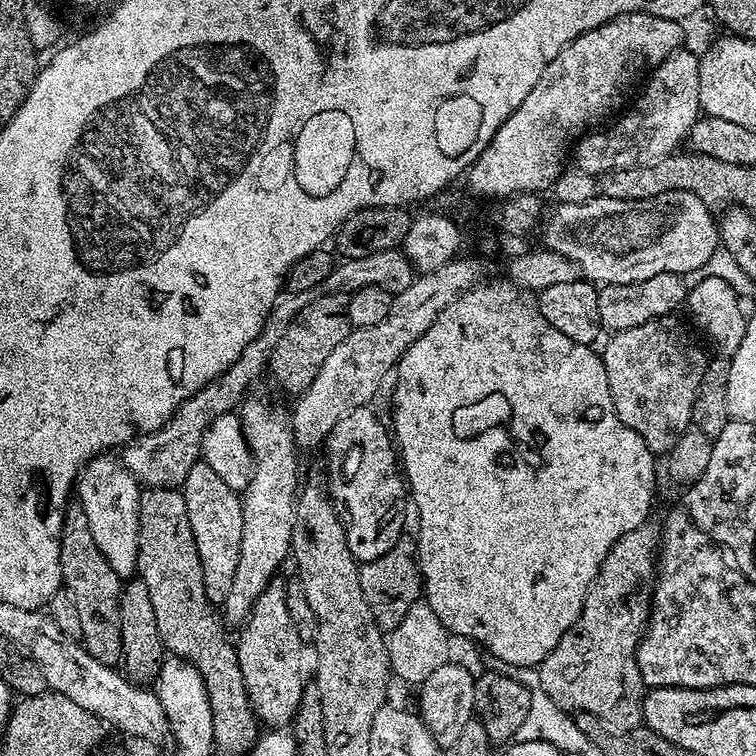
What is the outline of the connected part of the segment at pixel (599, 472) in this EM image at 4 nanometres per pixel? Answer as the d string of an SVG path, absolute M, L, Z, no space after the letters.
M503 278L497 284L481 282L468 292L463 292L454 302L450 302L450 306L446 306L446 310L442 310L442 314L438 314L434 326L430 326L430 330L426 330L426 334L422 334L422 338L418 338L418 342L414 342L406 350L406 354L400 359L399 364L394 369L395 380L396 389L392 392L392 420L390 419L390 428L394 433L394 444L398 449L398 460L402 465L403 475L406 477L406 488L410 493L414 512L416 508L417 514L420 515L420 533L415 533L414 539L420 561L423 599L427 600L430 610L434 610L434 614L438 614L438 622L442 622L442 626L446 626L453 637L469 636L470 639L477 640L489 652L489 657L501 660L507 664L518 664L521 666L529 663L528 656L543 658L550 650L554 650L554 646L558 646L562 634L566 634L566 630L570 630L570 626L574 626L574 622L579 618L584 599L588 593L588 587L594 582L594 578L598 574L606 554L610 554L610 546L614 546L614 542L618 542L618 538L622 538L622 534L630 534L630 530L642 526L645 520L649 519L651 512L648 511L652 508L652 495L656 492L657 457L648 449L644 439L633 428L626 426L622 422L622 418L618 418L618 414L614 410L614 402L610 398L610 382L606 378L606 366L604 365L603 355L595 347L574 342L570 338L566 338L566 334L561 334L559 330L554 330L554 326L550 326L550 322L546 322L546 318L542 318L539 299L528 289L521 288L508 278Z

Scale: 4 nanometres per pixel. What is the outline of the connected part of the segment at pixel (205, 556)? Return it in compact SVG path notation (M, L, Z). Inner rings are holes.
M203 462L190 466L182 485L186 514L190 514L190 530L194 530L194 542L198 546L198 558L202 562L202 582L206 598L213 605L223 605L230 585L234 583L234 570L238 570L238 550L242 550L242 500L218 473Z

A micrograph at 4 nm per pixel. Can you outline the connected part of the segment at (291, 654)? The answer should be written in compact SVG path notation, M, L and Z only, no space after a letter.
M273 582L266 590L262 590L239 632L240 640L235 641L238 666L242 666L242 682L246 682L246 694L250 698L257 721L261 725L268 724L264 726L291 725L306 683L306 644L298 638L298 630L294 630L290 610L286 608L283 583Z

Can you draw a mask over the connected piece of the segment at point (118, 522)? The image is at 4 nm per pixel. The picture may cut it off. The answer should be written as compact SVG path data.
M101 454L89 460L80 469L79 477L74 485L75 499L86 510L86 518L90 522L90 534L94 536L94 543L98 550L110 562L114 574L121 578L132 578L137 575L136 563L138 562L138 530L140 529L140 493L141 485L136 483L134 477L125 470L119 459L111 460L111 455Z

